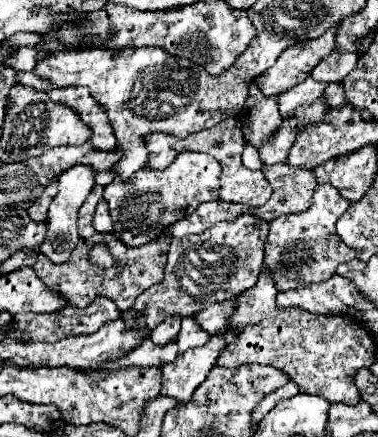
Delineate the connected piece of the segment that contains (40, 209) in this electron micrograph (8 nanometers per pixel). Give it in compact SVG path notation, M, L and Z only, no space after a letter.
M58 178L52 180L52 184L48 184L48 186L44 188L42 196L30 204L28 214L32 216L32 220L46 220L46 218L48 218L48 206L50 206L52 198L56 196L56 184L58 184Z

